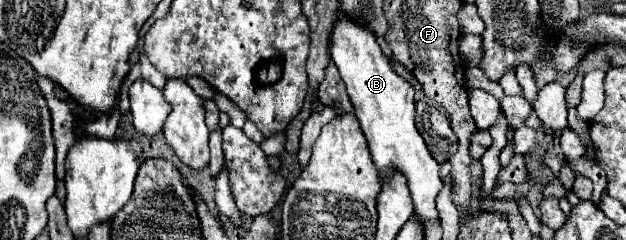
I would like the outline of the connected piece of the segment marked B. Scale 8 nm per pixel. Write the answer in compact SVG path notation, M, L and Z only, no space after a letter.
M342 16L338 18L334 34L330 38L330 56L346 84L348 96L354 106L354 114L366 136L378 176L382 180L388 180L390 174L400 172L410 188L410 198L414 204L412 218L416 218L420 224L440 220L436 196L444 188L444 182L440 178L440 164L430 154L424 138L420 136L414 124L412 84L392 70L390 60L384 56L370 30L358 26L356 22L342 20Z

